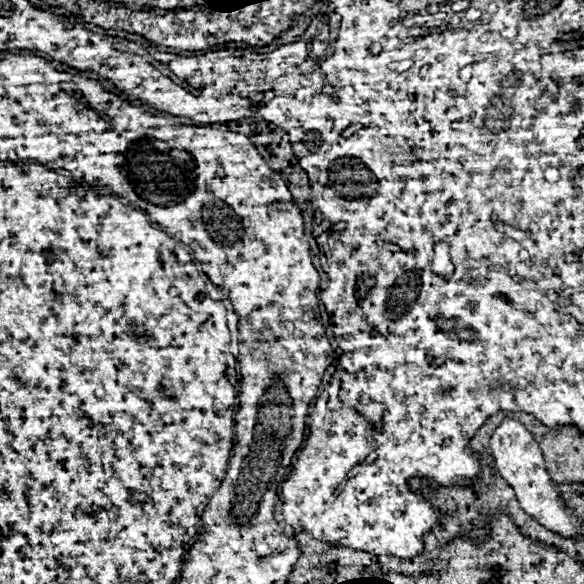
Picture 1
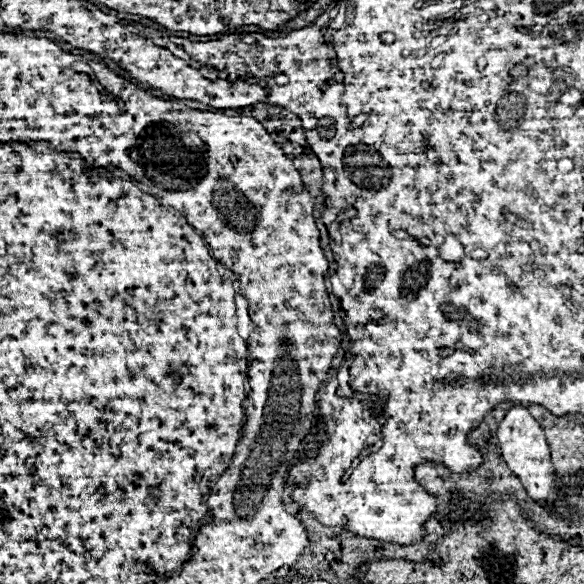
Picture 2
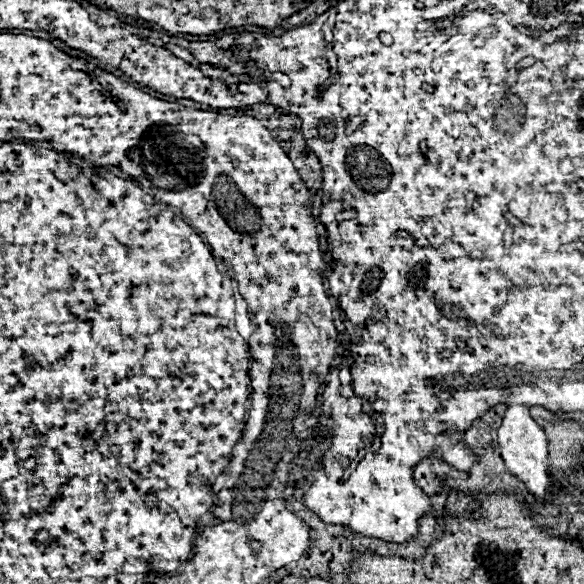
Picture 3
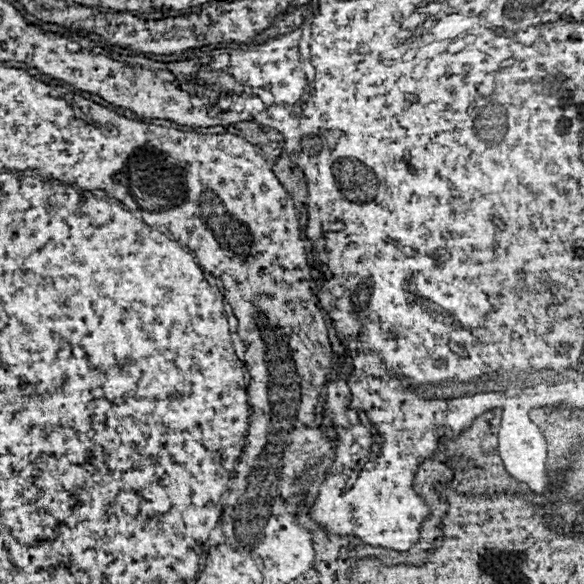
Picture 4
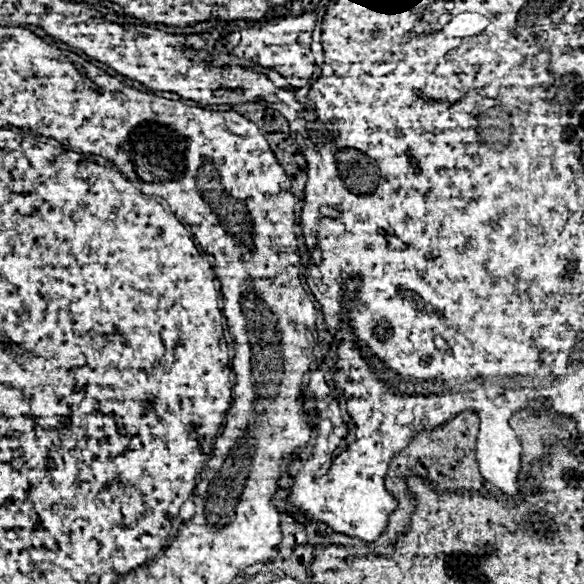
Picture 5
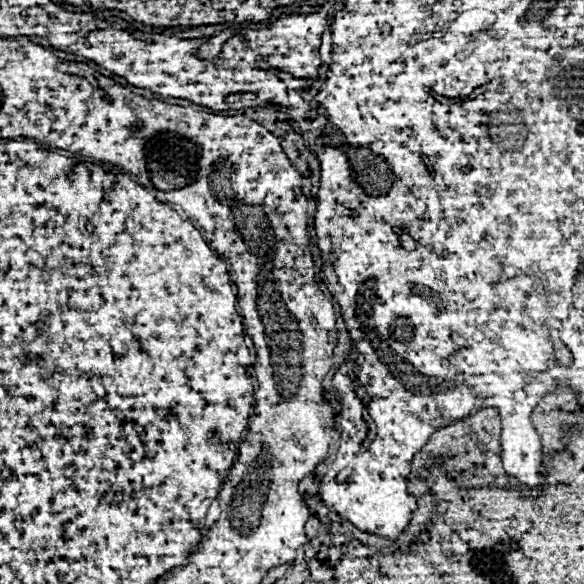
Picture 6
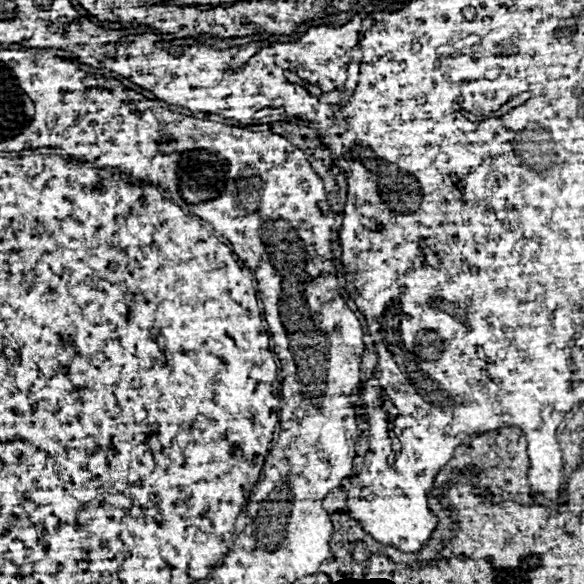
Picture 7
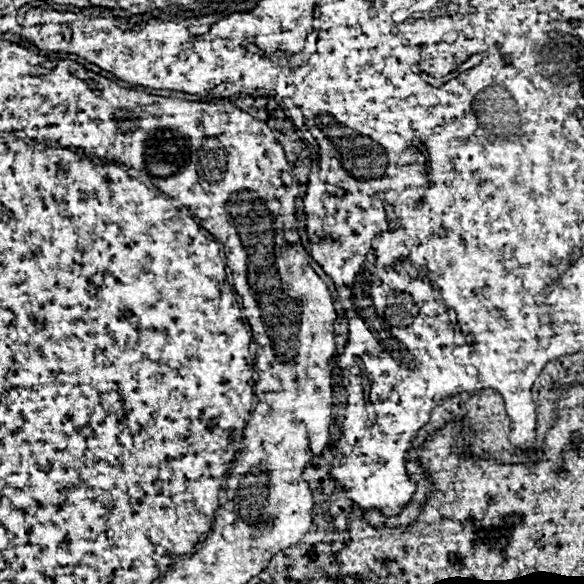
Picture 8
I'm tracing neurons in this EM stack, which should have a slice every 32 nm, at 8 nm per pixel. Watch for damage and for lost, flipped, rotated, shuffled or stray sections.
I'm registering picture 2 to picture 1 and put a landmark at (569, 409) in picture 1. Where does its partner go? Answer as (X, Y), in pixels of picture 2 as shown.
(577, 400)

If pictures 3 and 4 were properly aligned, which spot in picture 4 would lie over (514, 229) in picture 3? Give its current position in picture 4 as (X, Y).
(503, 232)

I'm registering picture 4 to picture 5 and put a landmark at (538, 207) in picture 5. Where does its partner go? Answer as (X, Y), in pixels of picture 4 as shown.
(540, 202)

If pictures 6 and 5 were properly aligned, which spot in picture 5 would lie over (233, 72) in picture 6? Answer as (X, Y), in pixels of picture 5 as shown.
(223, 68)

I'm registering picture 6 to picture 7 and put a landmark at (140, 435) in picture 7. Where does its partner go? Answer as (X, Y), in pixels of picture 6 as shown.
(115, 422)

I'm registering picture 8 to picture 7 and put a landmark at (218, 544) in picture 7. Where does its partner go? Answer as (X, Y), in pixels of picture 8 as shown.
(201, 519)

